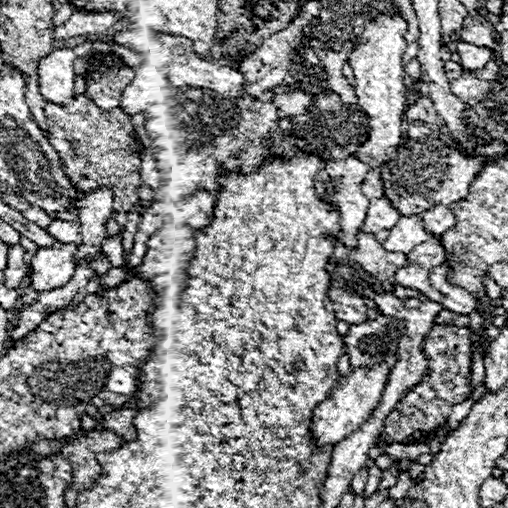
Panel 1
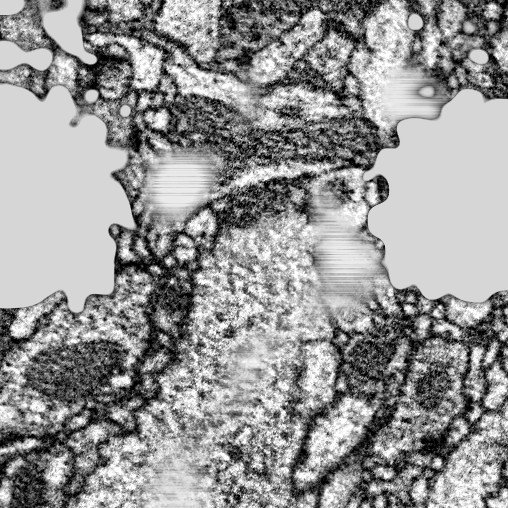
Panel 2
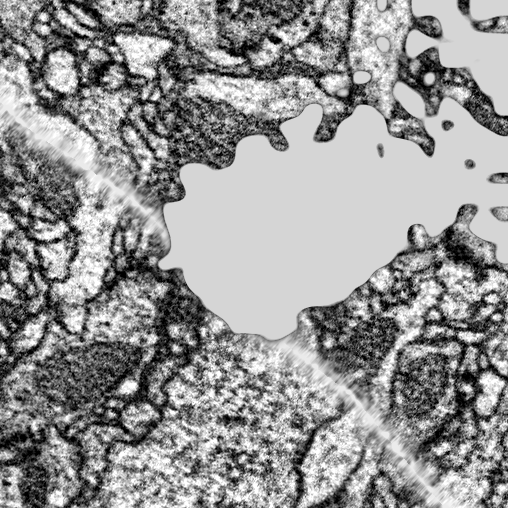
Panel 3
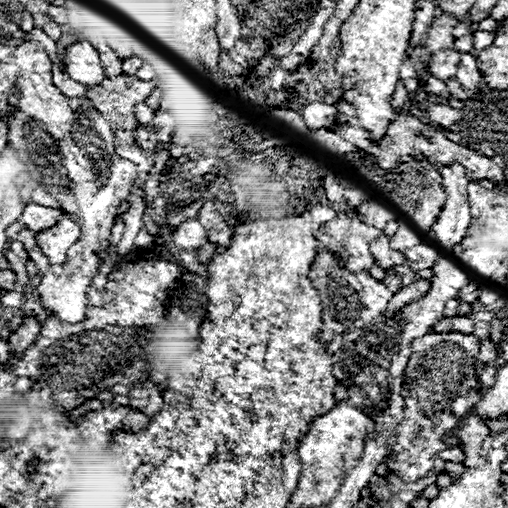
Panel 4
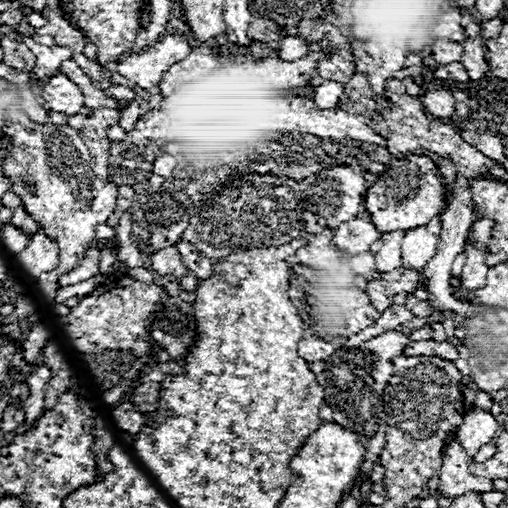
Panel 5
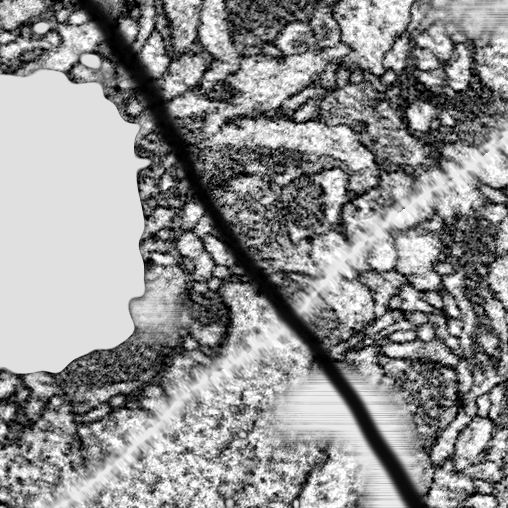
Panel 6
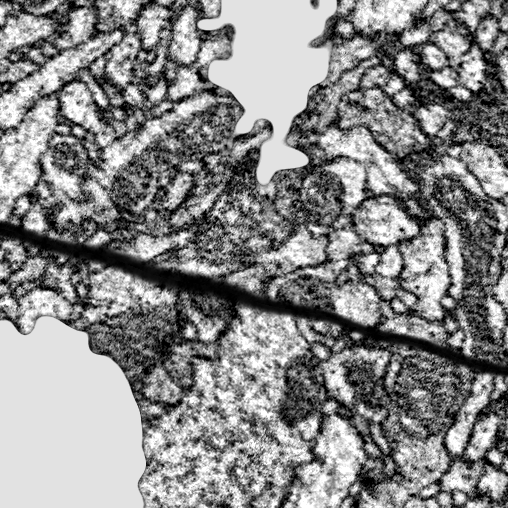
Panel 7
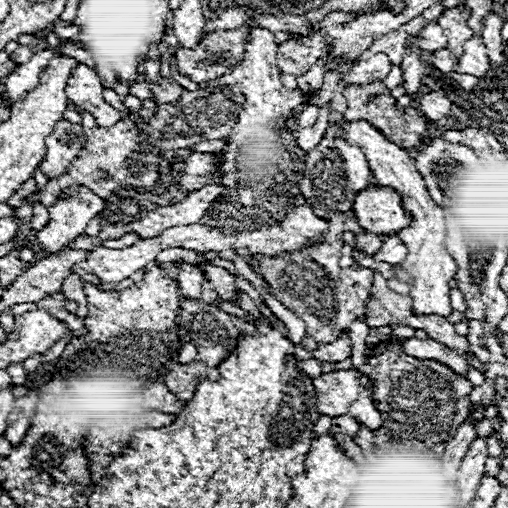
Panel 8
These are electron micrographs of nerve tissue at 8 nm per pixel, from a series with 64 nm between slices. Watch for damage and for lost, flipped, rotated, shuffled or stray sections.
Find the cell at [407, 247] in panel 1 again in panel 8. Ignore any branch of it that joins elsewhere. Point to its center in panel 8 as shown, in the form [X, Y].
[393, 252]

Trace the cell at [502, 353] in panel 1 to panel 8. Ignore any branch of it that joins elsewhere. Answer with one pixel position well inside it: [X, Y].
[472, 469]

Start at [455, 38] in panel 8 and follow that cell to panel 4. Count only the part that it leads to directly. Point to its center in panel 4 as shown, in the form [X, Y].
[441, 34]

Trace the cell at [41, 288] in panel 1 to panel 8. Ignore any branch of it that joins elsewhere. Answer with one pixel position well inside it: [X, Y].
[69, 216]

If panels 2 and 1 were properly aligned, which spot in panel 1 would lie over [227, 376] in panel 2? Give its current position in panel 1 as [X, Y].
[226, 368]

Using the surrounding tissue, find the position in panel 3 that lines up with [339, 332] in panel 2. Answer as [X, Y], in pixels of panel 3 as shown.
[333, 327]

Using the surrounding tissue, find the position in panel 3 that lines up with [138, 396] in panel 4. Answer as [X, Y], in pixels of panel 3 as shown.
[138, 410]

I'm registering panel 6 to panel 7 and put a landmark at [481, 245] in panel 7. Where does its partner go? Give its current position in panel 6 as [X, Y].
[478, 237]

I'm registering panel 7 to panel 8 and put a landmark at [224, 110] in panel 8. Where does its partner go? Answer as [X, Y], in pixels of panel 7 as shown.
[220, 126]

